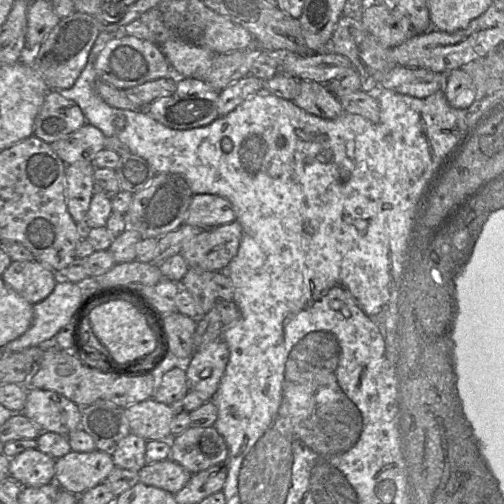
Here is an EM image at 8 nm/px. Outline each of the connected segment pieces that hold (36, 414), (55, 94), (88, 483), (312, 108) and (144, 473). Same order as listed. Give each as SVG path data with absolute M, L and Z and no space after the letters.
M27 388L26 402L21 413L43 432L68 436L80 428L81 409L53 390Z
M49 90L34 125L33 135L51 144L81 128L86 122L80 107L56 90Z
M93 450L91 452L70 451L55 462L55 483L74 495L105 482L115 468L110 454Z
M309 80L299 81L299 94L292 101L302 110L326 120L337 119L346 113L326 85Z
M171 458L146 464L138 473L140 482L174 495L188 483L192 476L191 472Z

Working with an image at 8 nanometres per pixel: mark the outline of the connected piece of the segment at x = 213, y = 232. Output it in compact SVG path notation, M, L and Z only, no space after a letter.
M237 220L214 228L203 229L187 242L180 255L188 267L205 271L225 271L236 255L242 238Z

